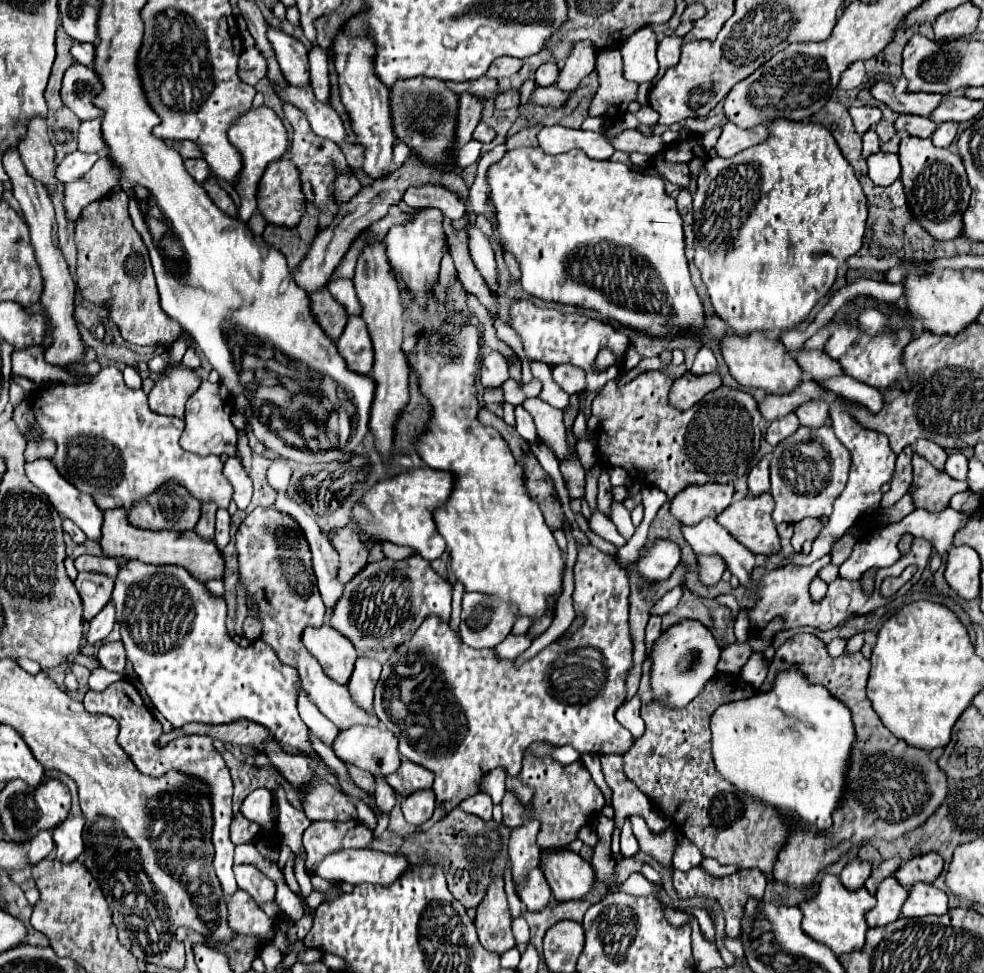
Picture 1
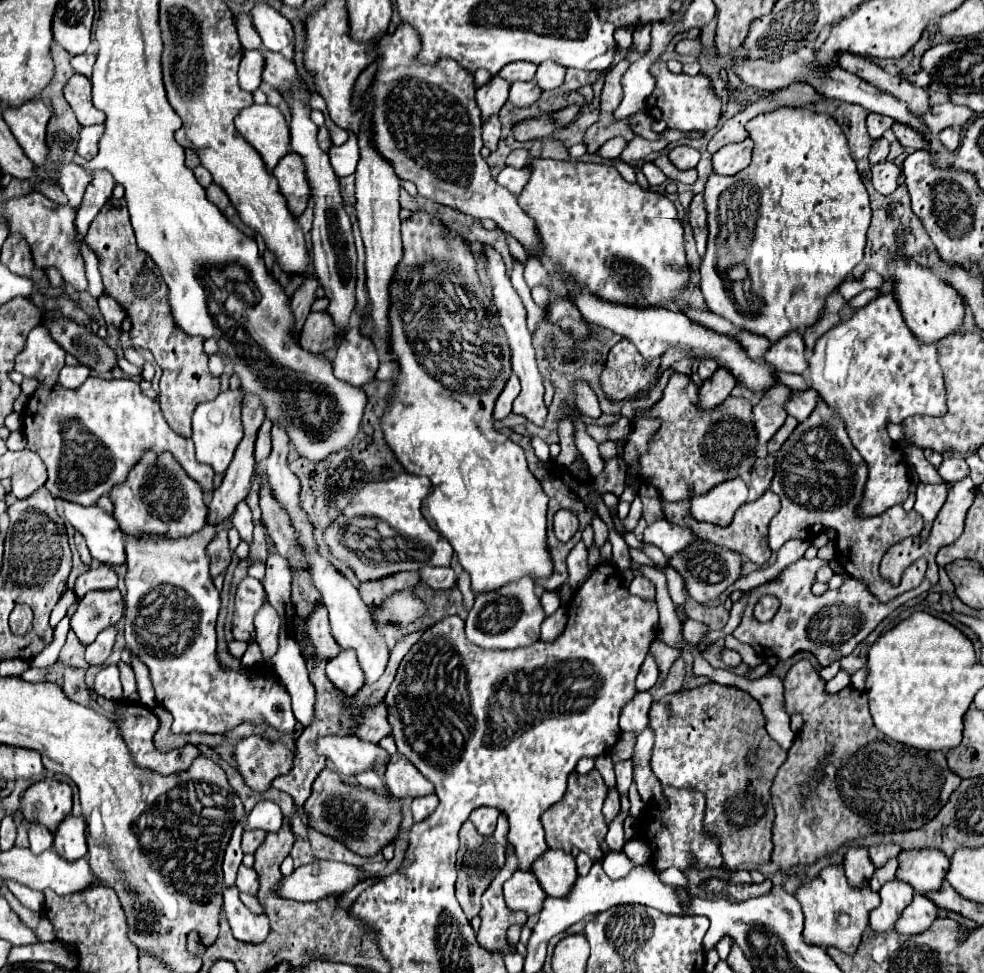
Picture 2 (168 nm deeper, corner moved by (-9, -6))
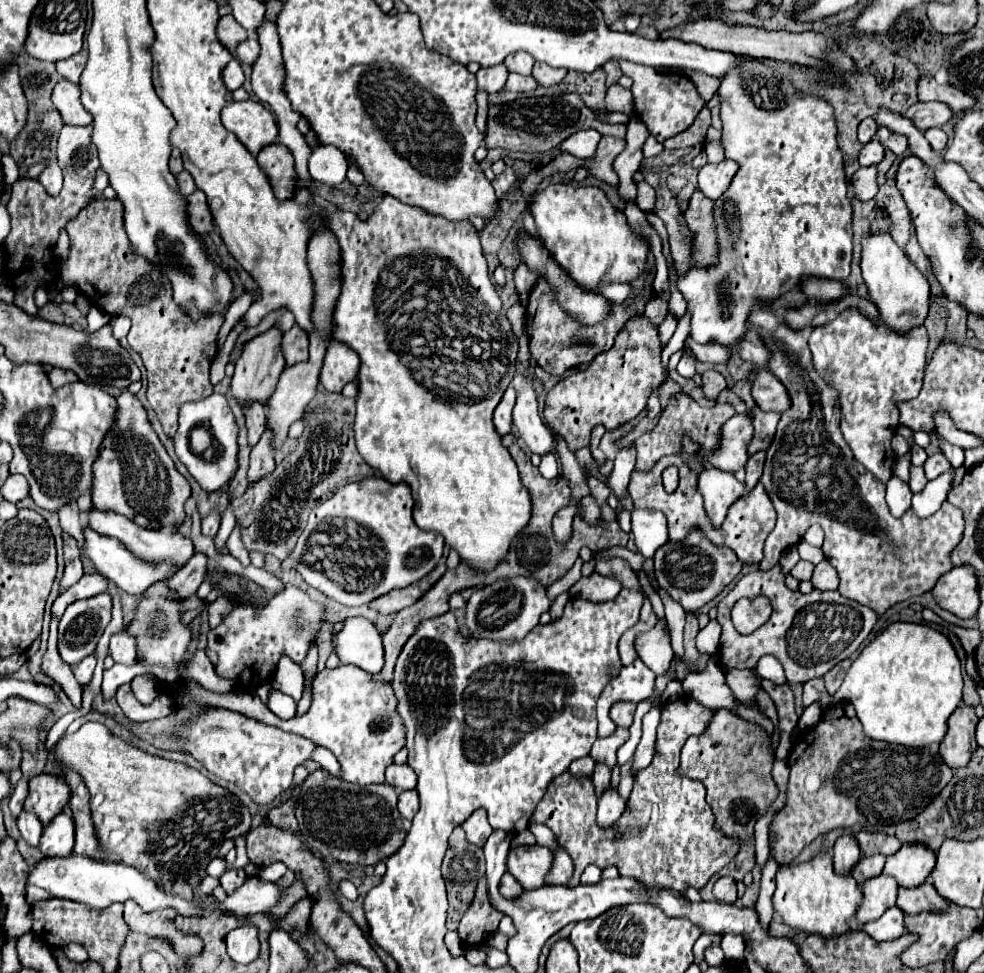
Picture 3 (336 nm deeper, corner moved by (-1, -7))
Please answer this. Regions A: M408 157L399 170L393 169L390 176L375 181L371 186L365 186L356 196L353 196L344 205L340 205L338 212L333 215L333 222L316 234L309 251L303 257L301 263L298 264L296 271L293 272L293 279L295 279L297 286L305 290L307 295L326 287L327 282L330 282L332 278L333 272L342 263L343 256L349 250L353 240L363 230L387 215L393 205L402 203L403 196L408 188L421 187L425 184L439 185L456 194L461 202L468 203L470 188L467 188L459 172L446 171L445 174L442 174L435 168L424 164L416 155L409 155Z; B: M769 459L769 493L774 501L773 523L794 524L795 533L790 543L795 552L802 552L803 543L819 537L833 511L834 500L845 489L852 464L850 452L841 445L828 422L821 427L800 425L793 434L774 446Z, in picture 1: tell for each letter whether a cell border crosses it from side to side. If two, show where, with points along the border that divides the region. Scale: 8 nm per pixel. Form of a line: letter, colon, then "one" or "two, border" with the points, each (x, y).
A: one
B: two, border (827, 517), (805, 517), (794, 524)

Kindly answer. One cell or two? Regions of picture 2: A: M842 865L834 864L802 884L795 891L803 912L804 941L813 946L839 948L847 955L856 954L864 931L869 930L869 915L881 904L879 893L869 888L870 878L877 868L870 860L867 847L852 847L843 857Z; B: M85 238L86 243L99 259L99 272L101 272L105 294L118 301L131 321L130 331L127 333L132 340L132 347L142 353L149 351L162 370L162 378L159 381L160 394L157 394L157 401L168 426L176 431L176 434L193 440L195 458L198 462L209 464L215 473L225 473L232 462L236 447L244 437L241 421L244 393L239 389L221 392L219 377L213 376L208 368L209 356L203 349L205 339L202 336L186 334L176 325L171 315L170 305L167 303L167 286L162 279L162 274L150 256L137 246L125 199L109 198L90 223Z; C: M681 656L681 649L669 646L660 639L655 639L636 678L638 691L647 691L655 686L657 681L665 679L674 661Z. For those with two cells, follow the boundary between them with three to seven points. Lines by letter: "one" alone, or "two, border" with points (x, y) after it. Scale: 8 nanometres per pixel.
A: two, border (842, 865), (845, 878), (852, 887), (868, 886)
B: two, border (220, 392), (212, 399), (201, 402), (193, 410), (191, 415), (191, 437)
C: two, border (649, 653), (656, 658), (659, 680)

